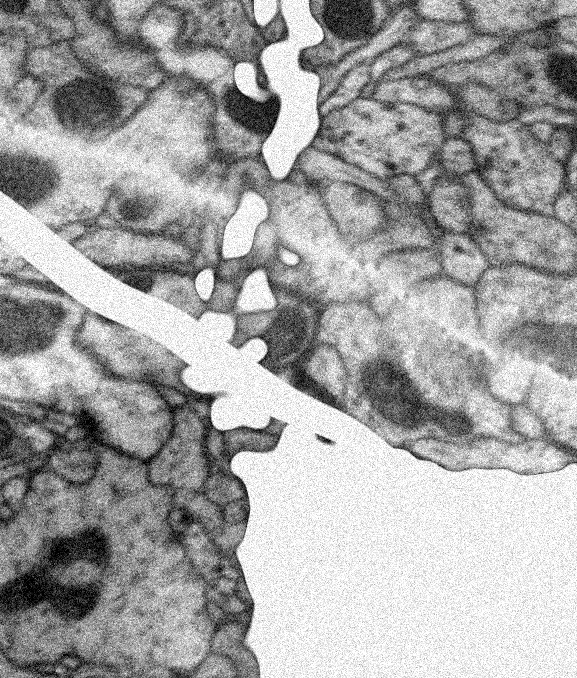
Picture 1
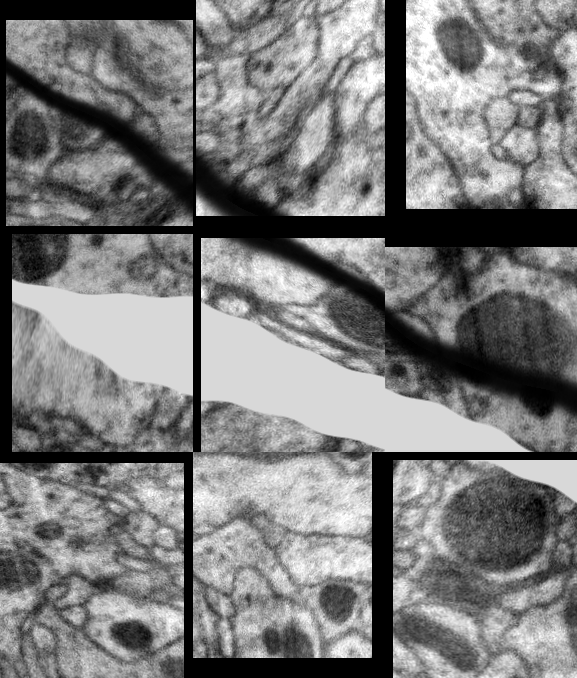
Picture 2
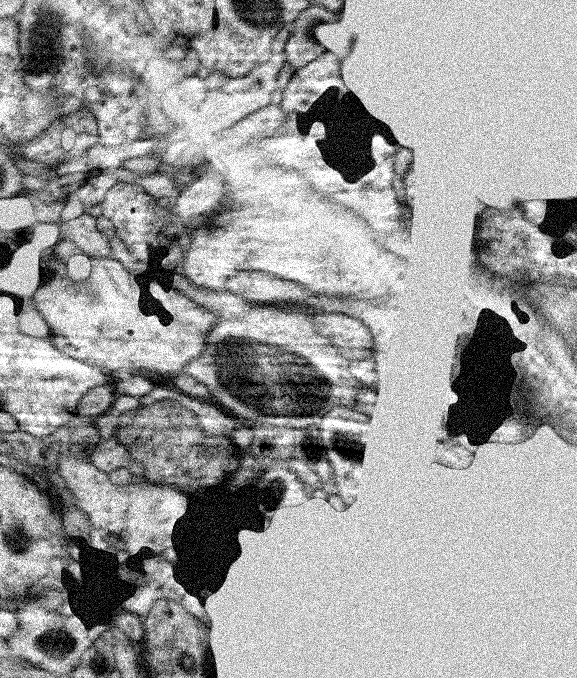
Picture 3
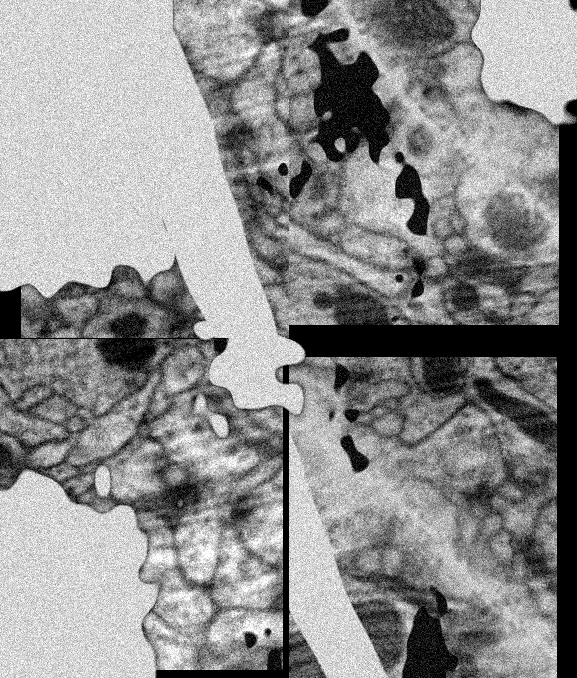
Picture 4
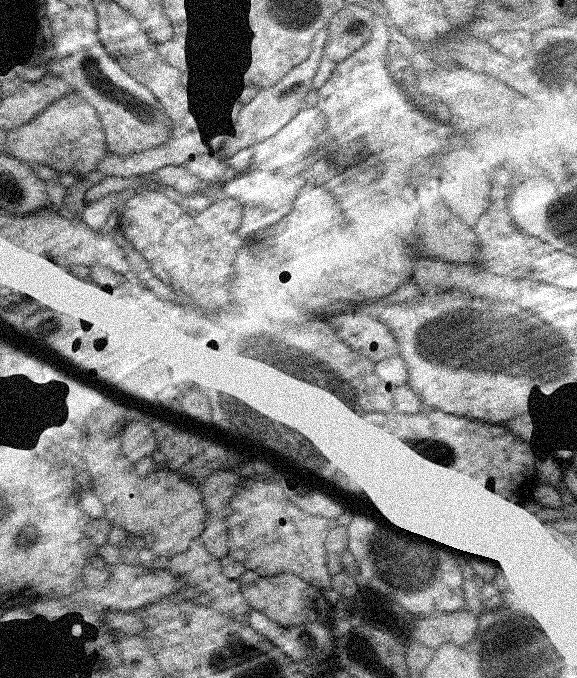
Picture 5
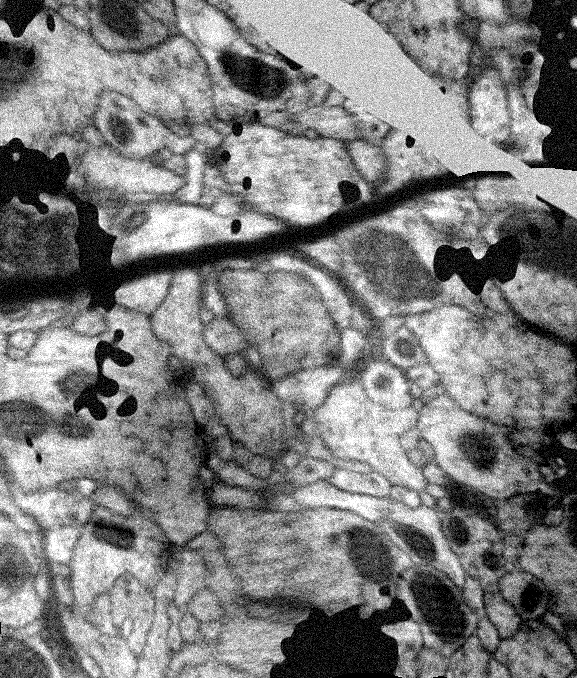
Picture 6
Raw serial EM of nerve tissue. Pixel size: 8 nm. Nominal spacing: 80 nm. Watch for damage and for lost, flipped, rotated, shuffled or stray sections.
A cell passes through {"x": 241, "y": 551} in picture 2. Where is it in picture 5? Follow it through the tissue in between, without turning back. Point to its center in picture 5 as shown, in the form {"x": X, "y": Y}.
{"x": 203, "y": 570}

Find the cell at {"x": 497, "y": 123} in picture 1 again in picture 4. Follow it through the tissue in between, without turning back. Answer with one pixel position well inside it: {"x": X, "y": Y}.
{"x": 268, "y": 518}

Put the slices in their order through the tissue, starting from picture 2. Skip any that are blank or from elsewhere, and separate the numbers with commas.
2, 3, 5, 4, 6, 1

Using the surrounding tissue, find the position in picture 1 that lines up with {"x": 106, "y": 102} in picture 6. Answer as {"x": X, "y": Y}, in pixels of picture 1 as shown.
{"x": 106, "y": 189}

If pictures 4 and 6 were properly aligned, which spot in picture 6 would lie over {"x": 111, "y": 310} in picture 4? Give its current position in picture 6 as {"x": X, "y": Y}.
{"x": 111, "y": 516}

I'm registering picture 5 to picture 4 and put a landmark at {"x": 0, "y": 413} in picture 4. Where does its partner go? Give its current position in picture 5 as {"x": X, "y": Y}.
{"x": 170, "y": 86}

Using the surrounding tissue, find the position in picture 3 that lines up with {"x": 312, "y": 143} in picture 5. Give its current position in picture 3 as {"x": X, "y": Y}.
{"x": 278, "y": 133}

